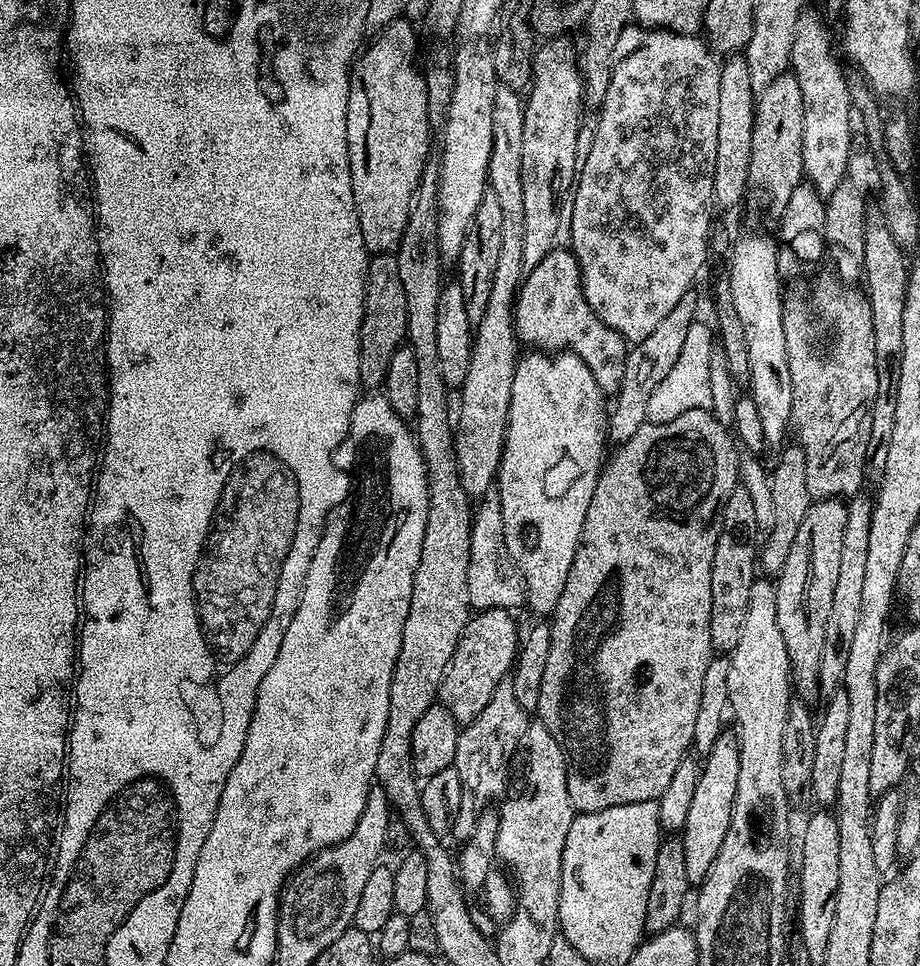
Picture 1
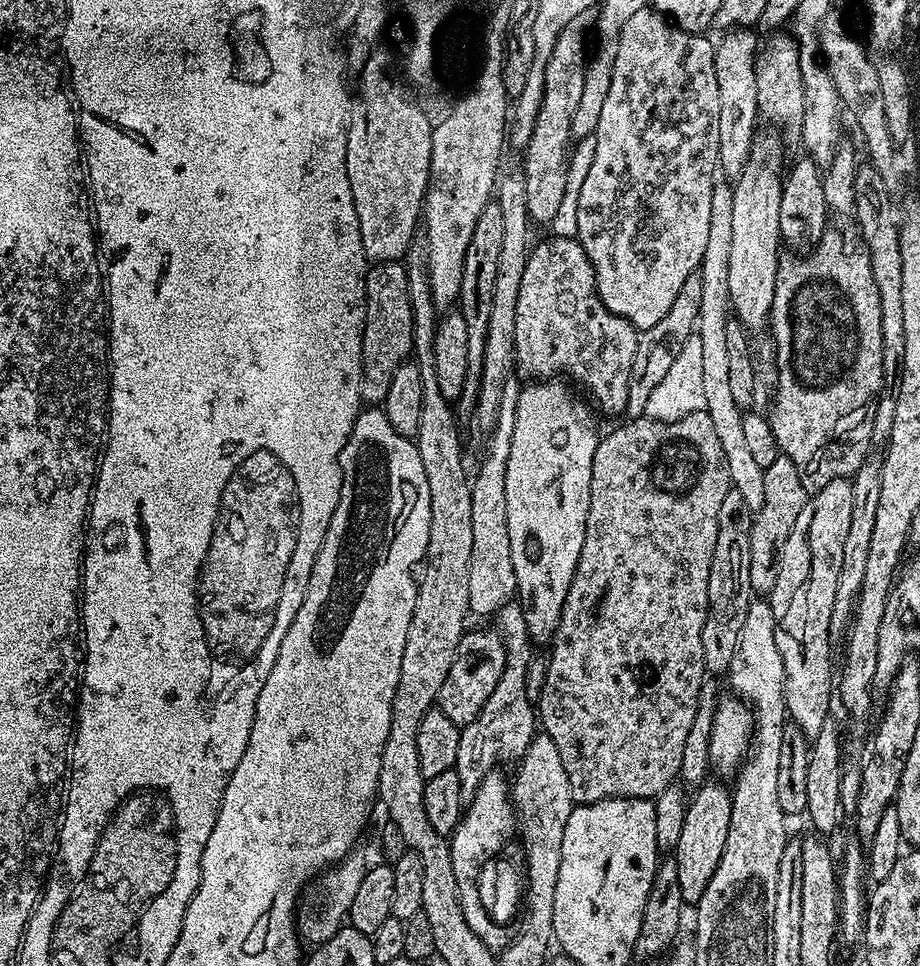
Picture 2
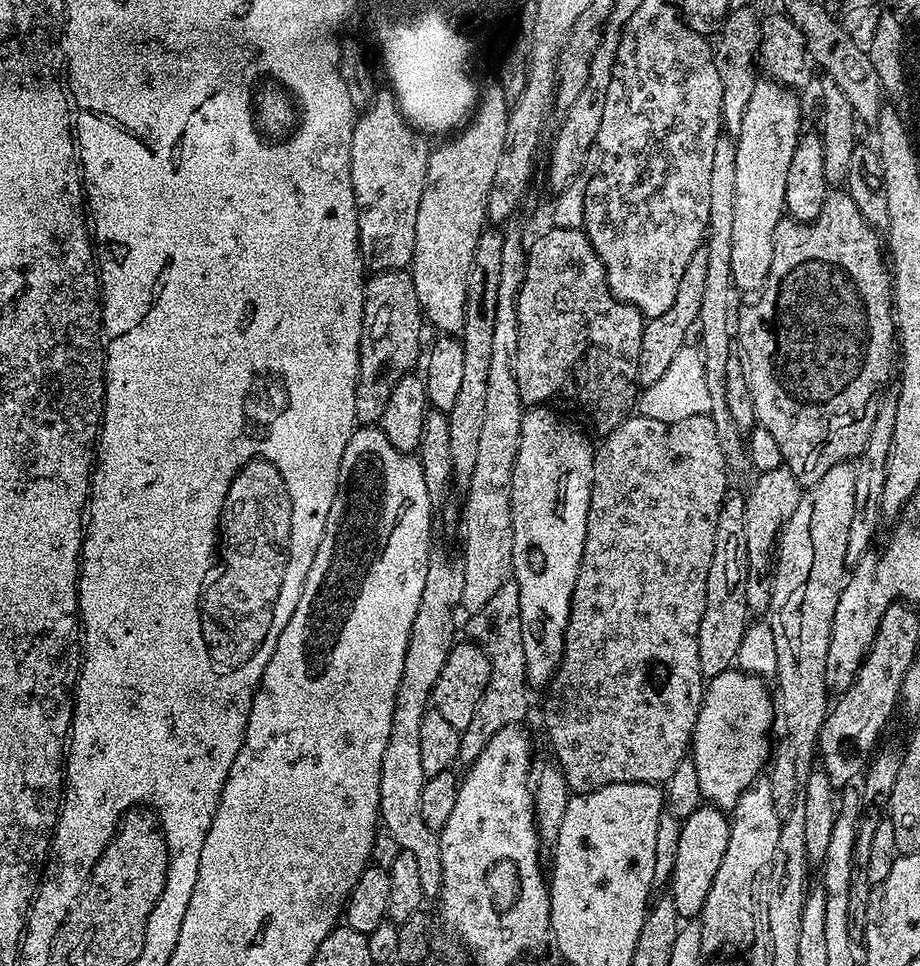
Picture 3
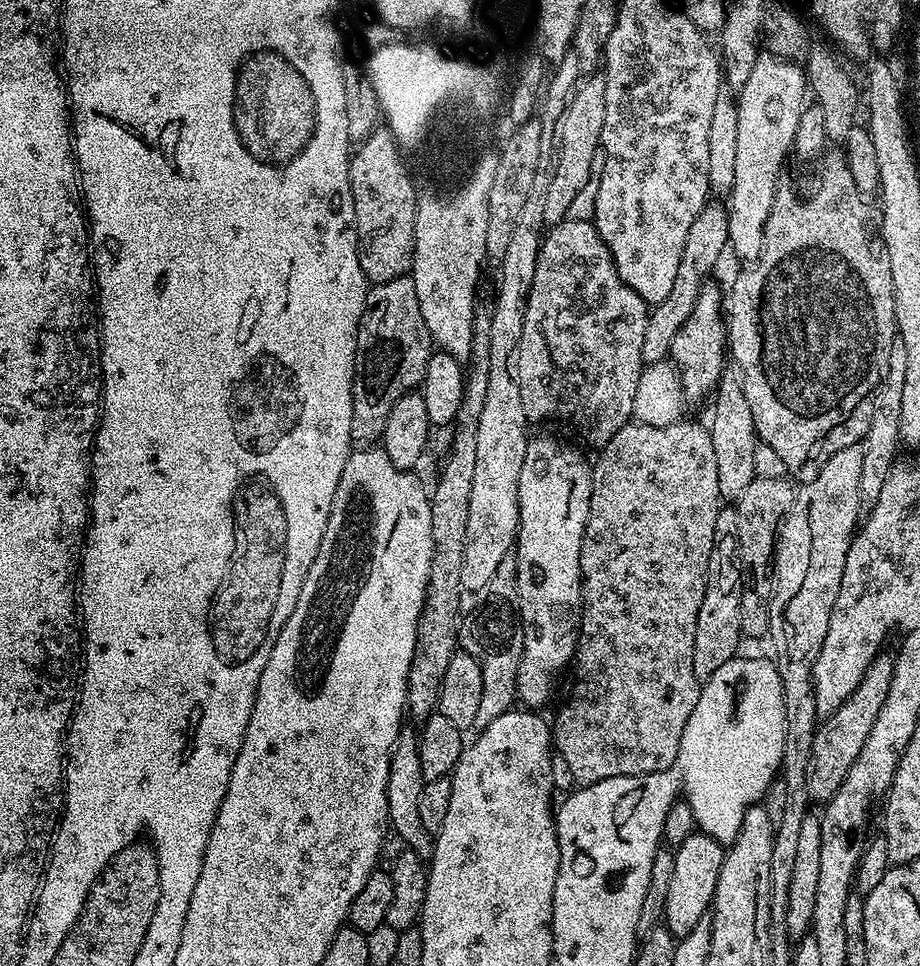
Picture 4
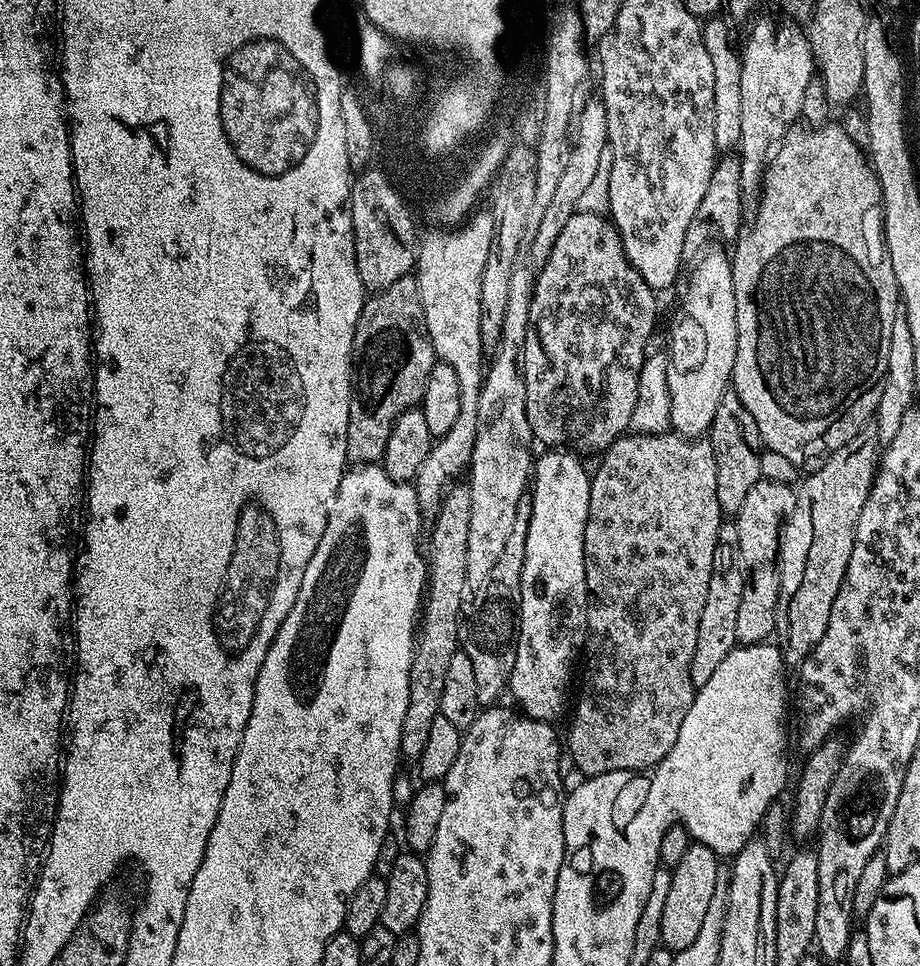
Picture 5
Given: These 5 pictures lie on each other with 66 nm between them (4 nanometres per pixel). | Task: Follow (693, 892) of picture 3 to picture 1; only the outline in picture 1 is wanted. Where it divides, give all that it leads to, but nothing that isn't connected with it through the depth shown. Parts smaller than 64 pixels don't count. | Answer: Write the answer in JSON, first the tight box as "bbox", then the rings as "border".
{"bbox":[682,734,740,886],"border":[[[723,734],[714,742],[703,761],[698,786],[690,802],[690,815],[686,817],[686,826],[682,833],[686,850],[686,878],[689,885],[699,886],[706,878],[722,842],[726,839],[726,830],[730,830],[730,814],[734,810],[734,794],[738,790],[738,754],[740,744],[735,735]]]}

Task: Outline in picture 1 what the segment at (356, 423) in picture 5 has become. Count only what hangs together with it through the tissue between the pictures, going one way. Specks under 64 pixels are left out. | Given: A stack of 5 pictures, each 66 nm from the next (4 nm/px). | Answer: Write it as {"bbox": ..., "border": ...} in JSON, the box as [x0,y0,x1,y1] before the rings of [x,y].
{"bbox":[360,254,406,390],"border":[[[376,254],[368,262],[368,285],[364,291],[364,317],[360,327],[360,382],[365,389],[376,390],[386,378],[390,358],[406,340],[406,290],[398,278],[395,255]]]}

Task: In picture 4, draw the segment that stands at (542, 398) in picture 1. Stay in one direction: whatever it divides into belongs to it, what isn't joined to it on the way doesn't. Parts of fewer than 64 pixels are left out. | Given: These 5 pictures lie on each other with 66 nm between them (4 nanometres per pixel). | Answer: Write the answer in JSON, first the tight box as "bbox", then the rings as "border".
{"bbox":[514,435,592,710],"border":[[[533,435],[526,446],[526,458],[522,461],[522,474],[518,474],[518,506],[520,507],[520,529],[516,532],[514,555],[516,558],[516,585],[518,586],[518,598],[520,599],[520,625],[524,635],[524,649],[522,650],[522,662],[518,666],[518,678],[516,679],[516,694],[521,705],[532,710],[543,709],[543,704],[552,696],[556,688],[556,679],[564,667],[573,663],[576,655],[576,642],[580,635],[580,614],[582,611],[582,581],[580,579],[580,547],[582,546],[582,534],[586,530],[588,511],[590,510],[590,494],[592,493],[592,469],[589,461],[584,461],[584,456],[572,444],[564,440],[555,440],[552,436]]]}

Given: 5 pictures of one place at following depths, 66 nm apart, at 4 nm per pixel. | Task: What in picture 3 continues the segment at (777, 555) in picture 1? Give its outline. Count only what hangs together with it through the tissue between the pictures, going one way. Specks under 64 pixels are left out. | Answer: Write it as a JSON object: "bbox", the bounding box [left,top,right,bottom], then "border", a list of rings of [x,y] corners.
{"bbox":[744,468,801,618],"border":[[[789,468],[766,470],[755,477],[752,489],[744,496],[746,506],[746,606],[753,617],[760,618],[768,612],[772,601],[772,577],[774,557],[778,551],[780,532],[786,526],[790,514],[798,510],[801,487]]]}

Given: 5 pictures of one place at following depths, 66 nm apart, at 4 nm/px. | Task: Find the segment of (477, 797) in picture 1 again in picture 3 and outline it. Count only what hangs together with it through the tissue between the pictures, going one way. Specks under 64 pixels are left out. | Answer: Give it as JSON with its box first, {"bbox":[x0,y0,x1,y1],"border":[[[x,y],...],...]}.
{"bbox":[460,579,530,762],"border":[[[515,579],[507,580],[498,590],[498,594],[494,594],[494,598],[490,598],[490,602],[486,602],[486,606],[482,610],[471,613],[467,619],[467,639],[471,643],[477,644],[486,654],[492,671],[490,682],[482,694],[482,702],[470,721],[470,726],[466,726],[466,730],[460,734],[460,760],[471,762],[478,758],[478,754],[482,754],[486,742],[490,742],[490,738],[494,738],[494,734],[498,734],[498,730],[519,725],[524,722],[520,720],[524,720],[528,716],[530,685],[526,678],[526,650],[522,650],[522,606],[518,602],[518,586]]]}

